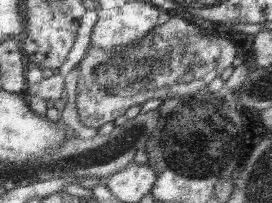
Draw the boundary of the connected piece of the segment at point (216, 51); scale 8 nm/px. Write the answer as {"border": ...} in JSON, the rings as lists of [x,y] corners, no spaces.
{"border":[[[191,16],[170,17],[146,37],[112,55],[90,43],[84,60],[74,68],[78,71],[76,112],[84,126],[98,130],[106,123],[114,123],[133,106],[141,105],[141,114],[146,114],[157,110],[163,100],[194,96],[210,86],[215,78],[222,79],[230,67],[238,67],[238,62],[242,62],[242,46],[238,46],[238,42],[206,34],[201,21]]]}

